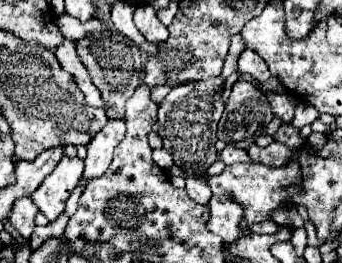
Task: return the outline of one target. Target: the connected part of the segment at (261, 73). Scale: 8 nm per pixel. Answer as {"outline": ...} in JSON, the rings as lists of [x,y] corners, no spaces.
{"outline":[[[245,49],[239,57],[239,71],[253,75],[261,83],[267,81],[269,75],[271,75],[269,69],[267,69],[267,63],[255,51],[249,51],[249,49]]]}

